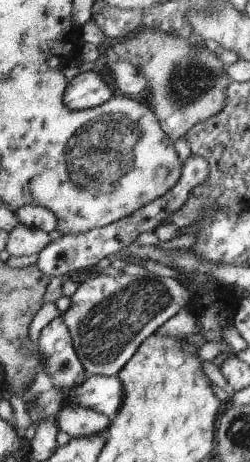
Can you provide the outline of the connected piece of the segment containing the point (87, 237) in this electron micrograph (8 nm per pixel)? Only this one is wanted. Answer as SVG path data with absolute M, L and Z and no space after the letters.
M190 153L188 158L181 163L180 172L180 178L166 194L141 206L132 214L116 222L90 229L82 234L53 235L51 241L37 254L35 265L47 277L60 277L66 272L74 272L74 270L95 266L100 258L109 257L119 247L128 246L142 232L153 232L157 226L167 222L167 218L172 213L176 213L180 208L190 204L190 199L196 192L197 186L200 186L208 176L208 164L204 158L198 158L198 156Z

